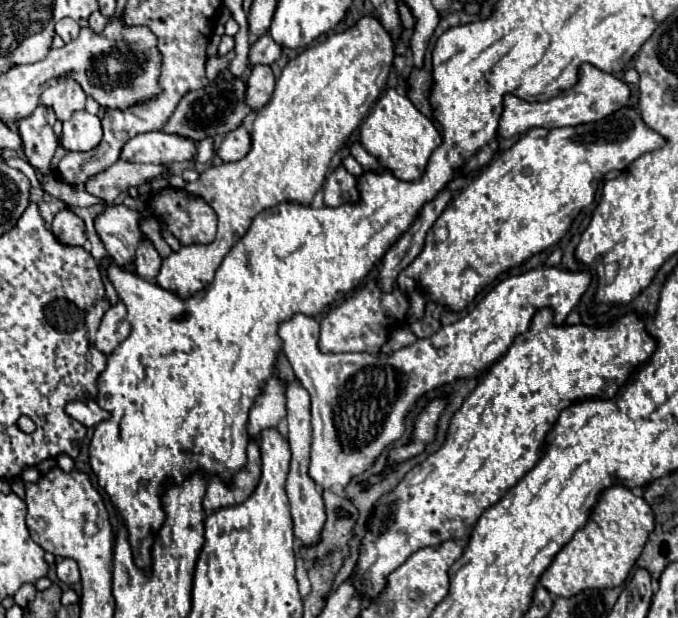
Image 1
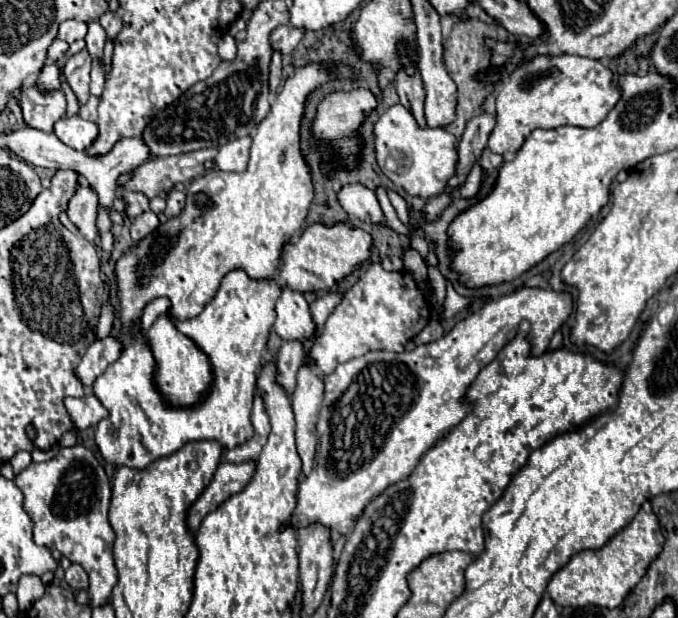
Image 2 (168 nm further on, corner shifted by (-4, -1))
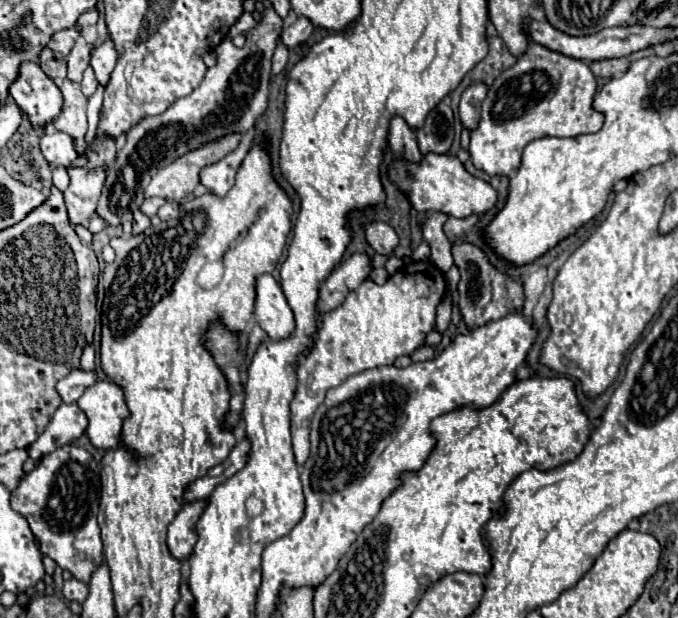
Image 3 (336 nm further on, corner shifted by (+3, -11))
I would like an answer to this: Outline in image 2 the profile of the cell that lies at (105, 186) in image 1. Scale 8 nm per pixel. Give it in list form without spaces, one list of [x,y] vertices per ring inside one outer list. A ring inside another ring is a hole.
[[[205,148],[179,156],[155,158],[135,170],[135,176],[127,182],[127,188],[143,192],[147,198],[155,198],[165,188],[203,176],[203,164],[213,160],[215,154],[217,148]]]

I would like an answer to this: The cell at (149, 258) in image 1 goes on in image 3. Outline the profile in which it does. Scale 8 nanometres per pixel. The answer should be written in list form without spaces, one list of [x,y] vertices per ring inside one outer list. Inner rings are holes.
[[[140,210],[134,212],[134,220],[132,220],[132,234],[140,234],[150,226],[150,218],[144,216]]]

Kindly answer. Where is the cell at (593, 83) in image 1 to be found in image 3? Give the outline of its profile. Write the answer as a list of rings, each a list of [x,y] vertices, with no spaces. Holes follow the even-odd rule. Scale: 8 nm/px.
[[[530,42],[518,62],[504,70],[488,88],[480,124],[470,134],[474,166],[490,176],[508,176],[520,166],[522,150],[530,140],[544,136],[572,138],[598,132],[604,116],[592,108],[596,86],[596,78],[586,64],[578,64],[572,58]]]

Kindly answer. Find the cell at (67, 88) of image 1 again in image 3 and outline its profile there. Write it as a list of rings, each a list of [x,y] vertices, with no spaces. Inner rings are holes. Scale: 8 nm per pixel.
[[[78,36],[72,52],[68,54],[68,74],[66,78],[72,82],[80,82],[82,74],[90,62],[90,48],[92,44],[88,44],[82,36]]]

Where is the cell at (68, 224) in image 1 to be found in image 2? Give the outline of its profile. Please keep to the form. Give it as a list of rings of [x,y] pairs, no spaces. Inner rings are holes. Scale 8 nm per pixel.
[[[77,186],[73,198],[69,200],[69,218],[79,226],[79,232],[83,238],[93,242],[97,238],[95,218],[97,218],[97,194],[91,190],[91,186]]]

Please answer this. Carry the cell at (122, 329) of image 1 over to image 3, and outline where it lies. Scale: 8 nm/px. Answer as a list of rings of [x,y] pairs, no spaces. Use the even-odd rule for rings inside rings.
[[[74,368],[66,378],[62,378],[56,384],[56,390],[60,392],[62,400],[66,404],[70,404],[70,402],[76,402],[84,394],[84,390],[96,382],[96,378],[98,376],[96,376],[94,370],[88,372],[88,370],[82,370],[82,368]]]

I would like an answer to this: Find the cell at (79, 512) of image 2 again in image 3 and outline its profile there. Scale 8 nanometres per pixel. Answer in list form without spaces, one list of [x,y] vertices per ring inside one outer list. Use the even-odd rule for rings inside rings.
[[[66,444],[64,448],[58,448],[46,456],[42,456],[40,464],[28,472],[18,486],[12,490],[12,508],[22,514],[34,538],[38,540],[38,550],[44,556],[50,556],[62,570],[70,570],[76,580],[82,580],[84,584],[90,584],[90,578],[94,570],[102,564],[102,540],[100,540],[100,528],[96,522],[98,516],[98,504],[100,504],[100,468],[94,462],[92,454],[84,448],[78,448],[74,444]]]

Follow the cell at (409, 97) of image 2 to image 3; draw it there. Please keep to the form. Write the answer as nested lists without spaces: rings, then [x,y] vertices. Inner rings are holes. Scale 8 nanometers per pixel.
[[[394,116],[390,122],[390,148],[394,158],[408,158],[412,162],[422,158],[416,142],[416,132],[400,116]]]

